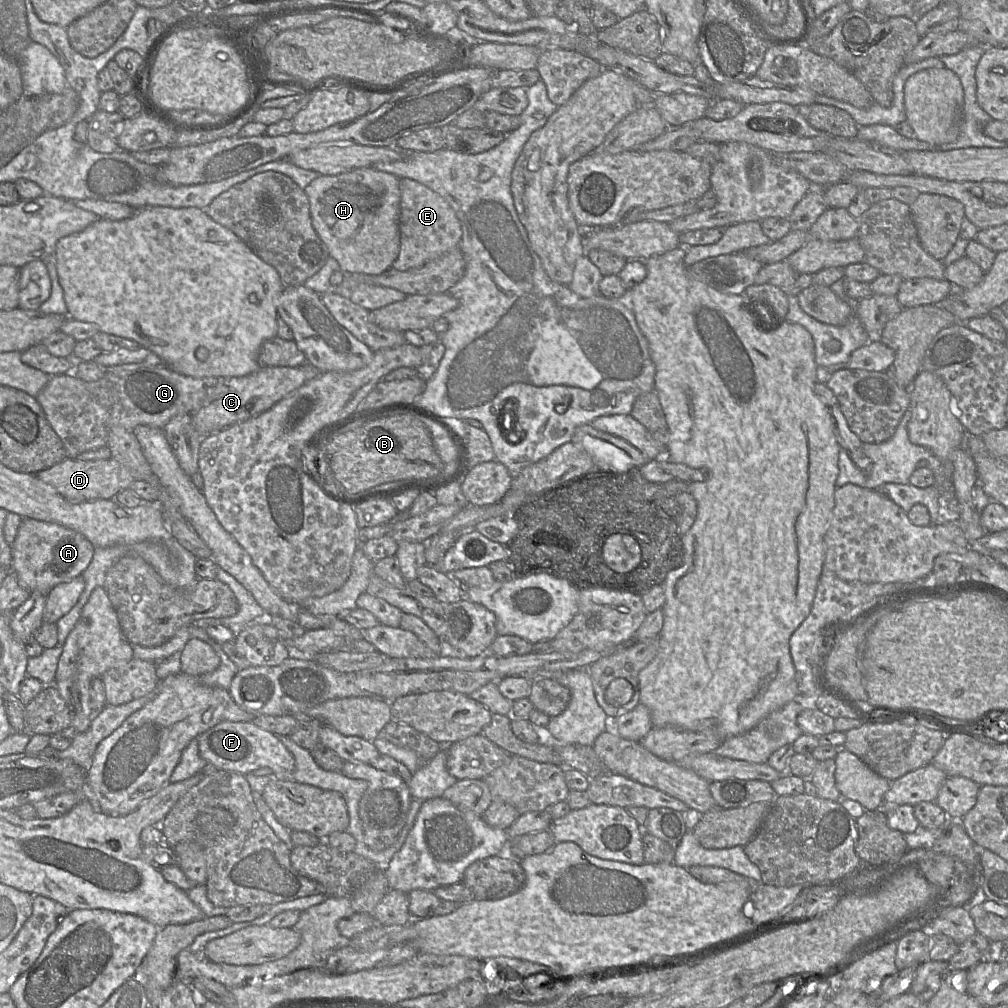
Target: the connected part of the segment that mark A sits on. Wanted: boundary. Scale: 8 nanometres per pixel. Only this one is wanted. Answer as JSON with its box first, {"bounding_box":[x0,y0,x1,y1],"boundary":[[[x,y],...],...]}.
{"bounding_box":[11,518,95,593],"boundary":[[[23,518],[11,544],[12,570],[30,593],[48,592],[60,583],[70,582],[89,566],[95,547],[79,532],[57,523]]]}

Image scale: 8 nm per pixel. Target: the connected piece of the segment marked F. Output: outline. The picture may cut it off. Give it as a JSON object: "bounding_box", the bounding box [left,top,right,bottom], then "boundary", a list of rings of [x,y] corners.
{"bounding_box":[198,721,295,780],"boundary":[[[223,721],[198,737],[200,756],[215,770],[246,775],[259,768],[270,768],[280,780],[292,778],[295,760],[278,736],[252,722]]]}

